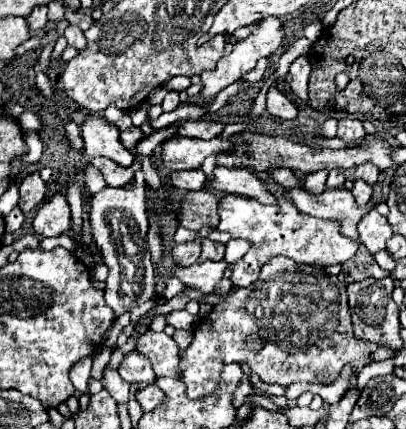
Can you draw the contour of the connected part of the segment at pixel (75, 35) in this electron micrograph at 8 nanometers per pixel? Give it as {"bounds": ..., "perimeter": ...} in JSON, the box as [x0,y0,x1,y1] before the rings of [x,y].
{"bounds":[65,25,87,51],"perimeter":[[[69,25],[67,29],[65,29],[65,39],[67,39],[67,43],[71,45],[71,47],[75,47],[75,49],[79,49],[79,51],[83,51],[85,47],[87,47],[87,39],[85,39],[85,35],[83,35],[83,31],[77,27],[77,25]]]}

